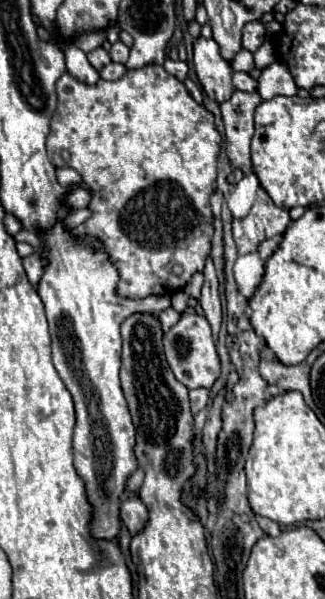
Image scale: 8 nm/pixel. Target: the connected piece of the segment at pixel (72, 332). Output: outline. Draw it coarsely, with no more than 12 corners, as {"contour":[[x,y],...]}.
{"contour":[[42,235],[54,367],[76,405],[90,535],[116,541],[138,469],[120,325],[171,296],[116,295],[92,237]]}

